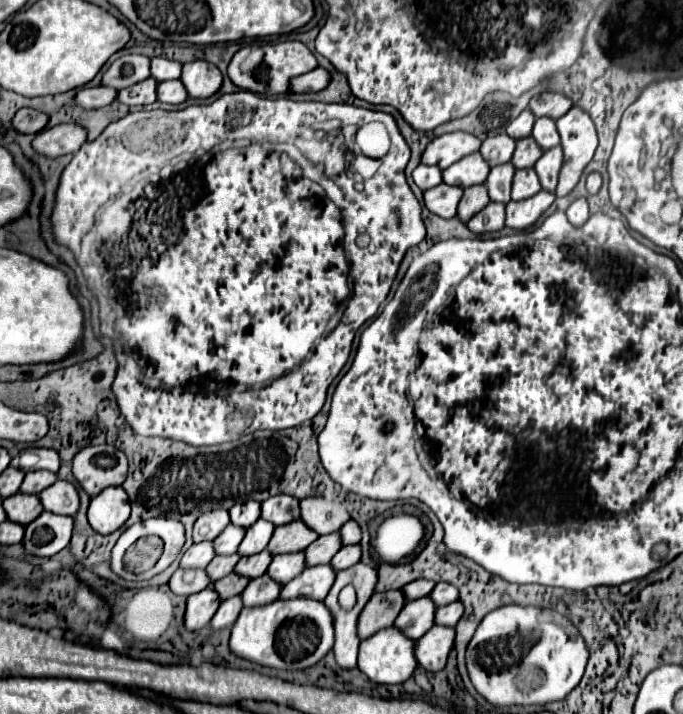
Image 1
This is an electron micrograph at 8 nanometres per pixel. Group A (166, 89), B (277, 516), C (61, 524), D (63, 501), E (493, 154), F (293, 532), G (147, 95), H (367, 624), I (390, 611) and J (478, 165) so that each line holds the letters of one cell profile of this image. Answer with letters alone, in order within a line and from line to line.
A
B
C
D
E
F
G
H I
J

